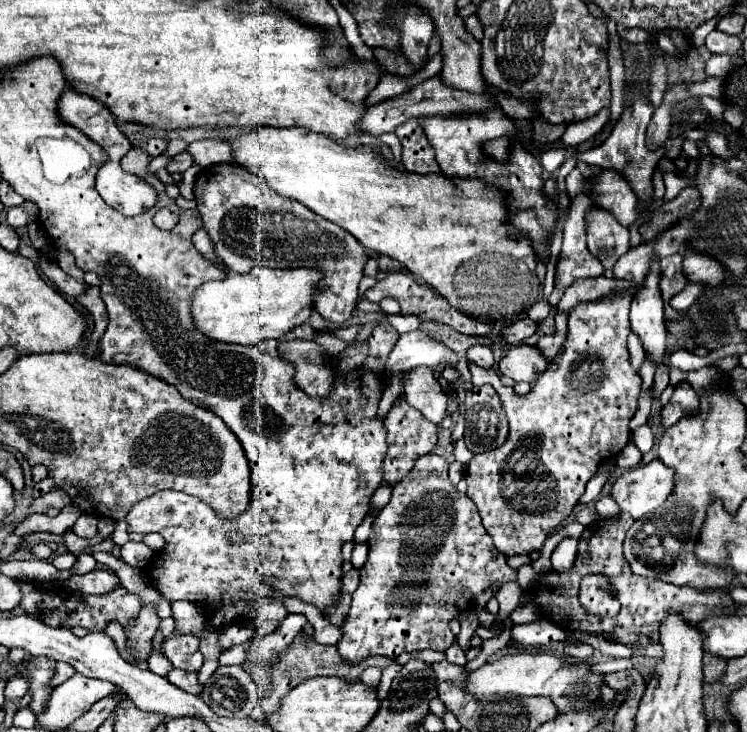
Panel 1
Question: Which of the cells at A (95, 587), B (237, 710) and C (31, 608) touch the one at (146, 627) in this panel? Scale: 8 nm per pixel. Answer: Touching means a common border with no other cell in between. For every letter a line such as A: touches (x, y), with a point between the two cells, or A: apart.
A: apart
B: apart
C: touches (134, 618)

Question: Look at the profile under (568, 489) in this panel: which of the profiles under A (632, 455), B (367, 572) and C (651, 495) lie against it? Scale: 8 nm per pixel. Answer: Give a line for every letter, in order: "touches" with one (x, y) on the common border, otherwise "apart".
A: touches (621, 450)
B: touches (483, 525)
C: apart

